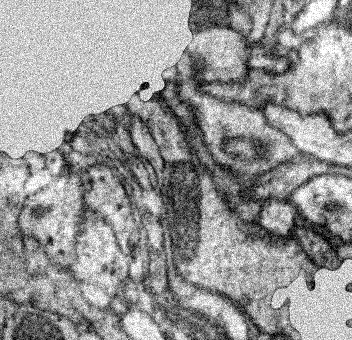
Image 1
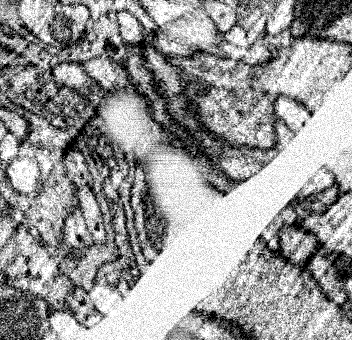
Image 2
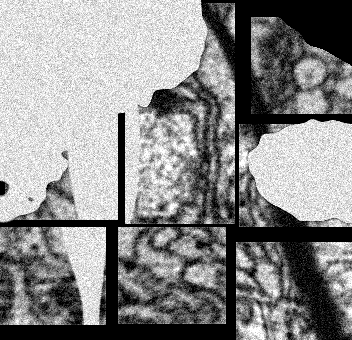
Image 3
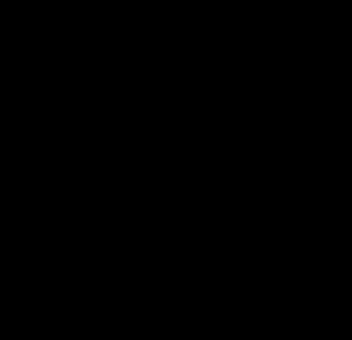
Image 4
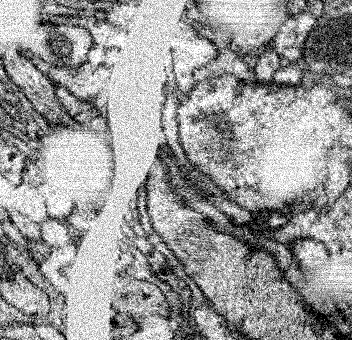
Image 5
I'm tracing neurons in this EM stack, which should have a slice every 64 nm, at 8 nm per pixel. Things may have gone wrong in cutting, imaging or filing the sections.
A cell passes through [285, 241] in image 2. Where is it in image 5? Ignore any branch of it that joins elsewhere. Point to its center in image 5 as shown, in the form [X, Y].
[312, 256]

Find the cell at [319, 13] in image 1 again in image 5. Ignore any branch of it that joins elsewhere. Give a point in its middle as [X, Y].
[290, 42]

